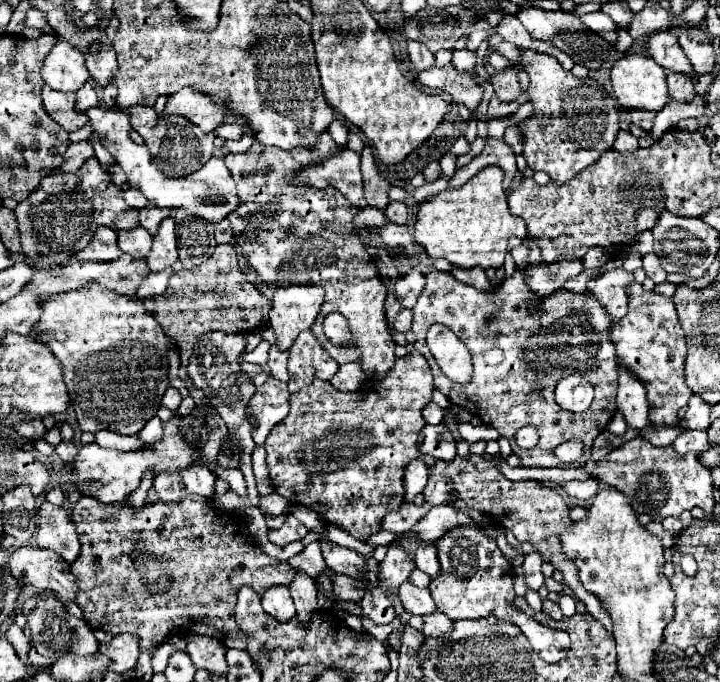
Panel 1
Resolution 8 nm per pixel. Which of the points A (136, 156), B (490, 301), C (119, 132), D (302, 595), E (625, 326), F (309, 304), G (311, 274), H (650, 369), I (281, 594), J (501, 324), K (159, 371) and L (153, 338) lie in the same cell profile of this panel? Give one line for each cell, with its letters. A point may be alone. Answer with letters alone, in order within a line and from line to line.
A C
B J
D
E H
F
G
I
K L

